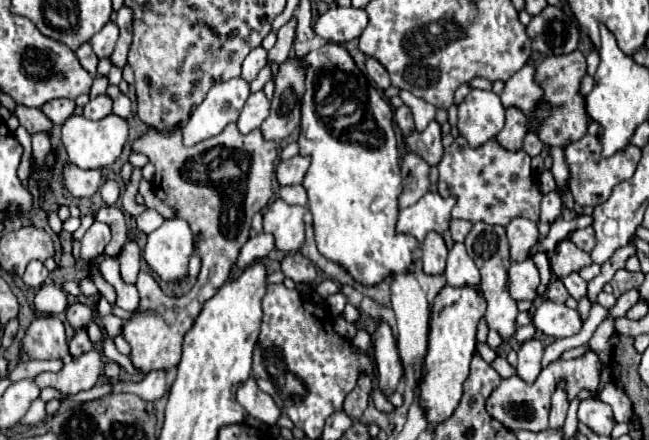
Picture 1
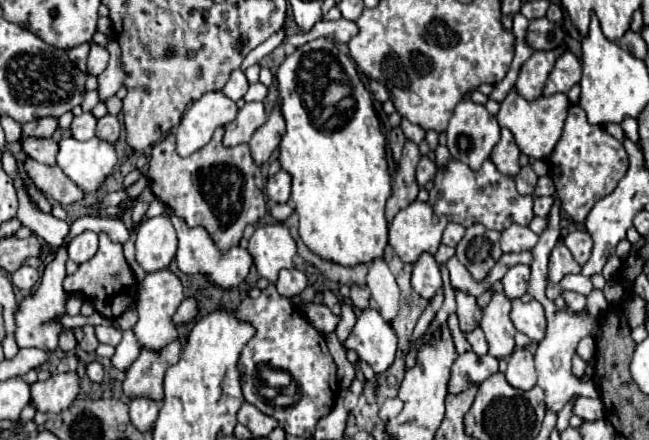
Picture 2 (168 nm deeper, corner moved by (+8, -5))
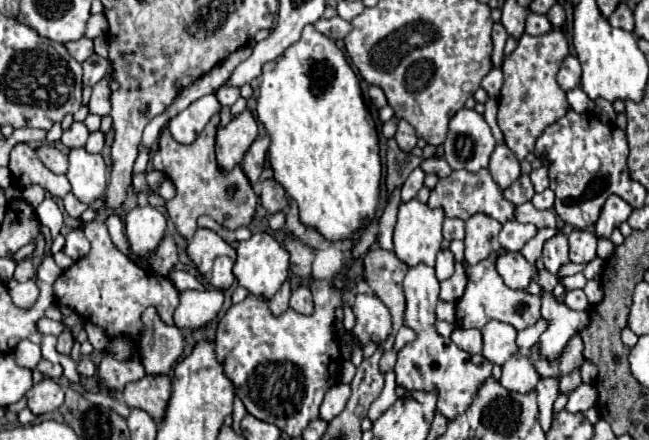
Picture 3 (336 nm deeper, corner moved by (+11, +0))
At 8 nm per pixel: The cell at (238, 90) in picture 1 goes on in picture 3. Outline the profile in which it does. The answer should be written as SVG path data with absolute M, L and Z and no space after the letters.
M208 94L196 102L192 102L186 110L182 110L180 114L176 114L170 122L168 122L168 130L172 134L172 138L178 144L192 144L196 140L196 136L204 130L204 126L208 124L208 120L212 118L212 114L220 112L220 102L214 94Z

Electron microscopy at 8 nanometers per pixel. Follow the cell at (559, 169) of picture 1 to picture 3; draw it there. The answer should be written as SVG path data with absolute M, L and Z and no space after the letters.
M540 292L542 300L542 318L548 322L546 330L538 340L538 354L550 364L558 364L564 346L568 346L574 334L580 334L588 326L588 310L572 310L564 306L552 292Z

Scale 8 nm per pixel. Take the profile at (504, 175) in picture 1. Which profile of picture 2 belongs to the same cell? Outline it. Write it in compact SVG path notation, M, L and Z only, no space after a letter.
M451 159L447 167L437 169L435 173L433 189L429 191L429 205L433 207L435 215L445 215L449 221L463 227L481 223L487 229L503 231L513 223L529 225L533 219L533 197L519 195L513 177L499 173L493 161L483 163L479 171L471 171L465 163Z

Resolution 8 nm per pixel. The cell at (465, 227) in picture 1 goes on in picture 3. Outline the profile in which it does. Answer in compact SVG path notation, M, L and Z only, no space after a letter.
M446 218L442 230L446 240L464 240L464 220L460 218Z

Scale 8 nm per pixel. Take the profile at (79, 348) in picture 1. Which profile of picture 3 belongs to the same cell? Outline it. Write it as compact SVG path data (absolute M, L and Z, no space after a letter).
M42 360L38 366L36 366L44 376L48 376L48 378L54 378L54 380L58 380L60 376L62 376L62 366L58 366L58 364L52 364L52 362L48 362L48 360Z

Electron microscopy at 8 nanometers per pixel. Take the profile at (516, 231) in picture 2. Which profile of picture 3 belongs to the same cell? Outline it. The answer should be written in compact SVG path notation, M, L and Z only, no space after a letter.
M516 220L506 222L500 232L500 246L510 252L518 252L530 238L536 236L536 232L538 228L534 224L520 224Z

